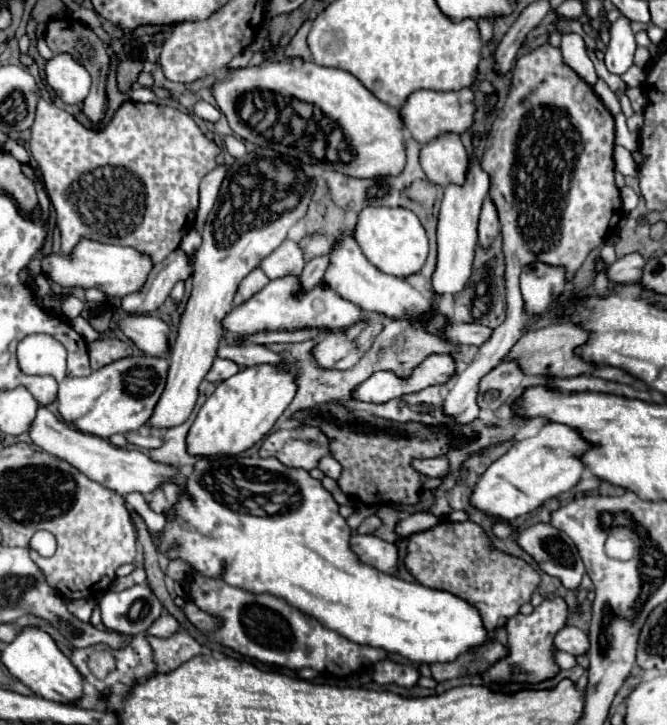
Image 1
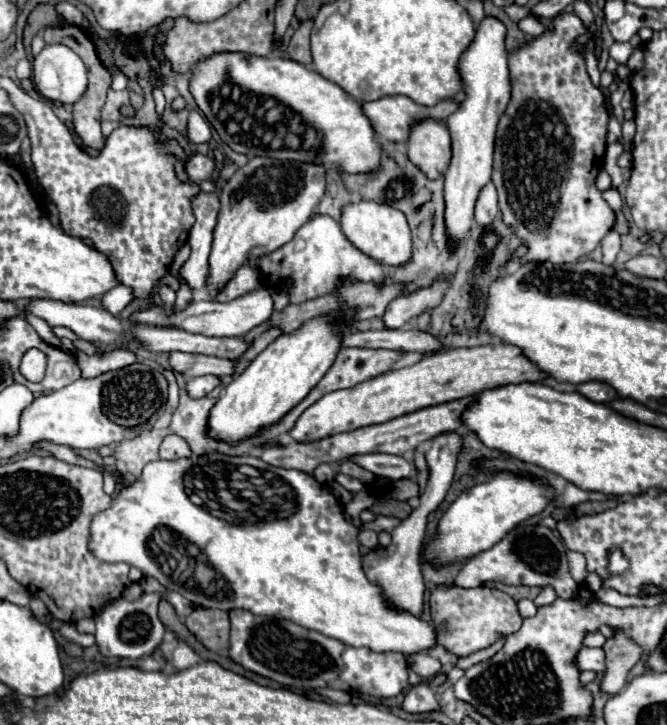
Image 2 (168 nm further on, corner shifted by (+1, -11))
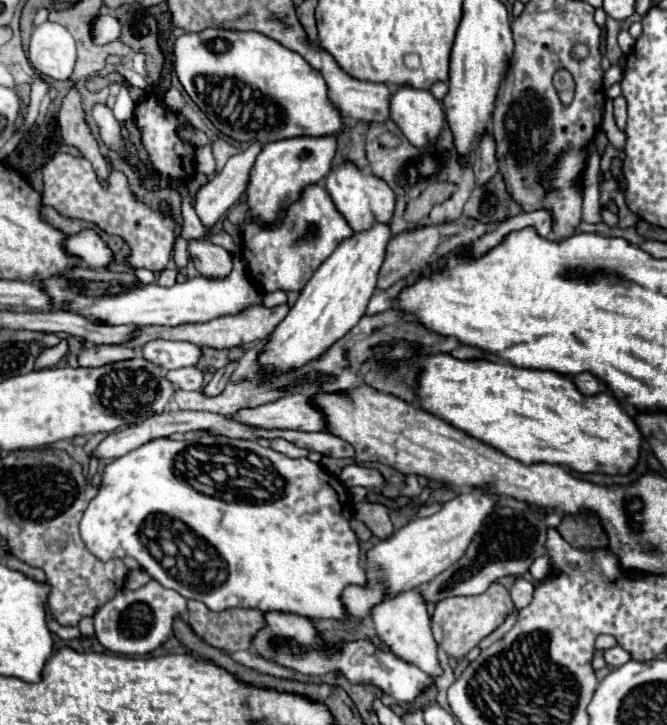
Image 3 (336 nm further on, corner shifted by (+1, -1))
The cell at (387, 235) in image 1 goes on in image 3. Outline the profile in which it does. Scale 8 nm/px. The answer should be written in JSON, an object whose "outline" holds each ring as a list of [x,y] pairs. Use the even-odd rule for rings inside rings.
{"outline":[[[346,160],[340,166],[332,168],[326,176],[326,190],[332,196],[336,210],[346,218],[350,228],[354,232],[368,230],[374,222],[390,222],[394,214],[394,194],[390,186],[382,180],[376,178],[374,174],[364,174],[354,162]]]}

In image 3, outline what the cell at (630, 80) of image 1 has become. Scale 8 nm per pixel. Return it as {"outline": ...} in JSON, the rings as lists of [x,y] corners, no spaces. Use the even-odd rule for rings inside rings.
{"outline":[[[618,65],[611,66],[603,76],[603,88],[604,90],[609,89],[615,83],[621,82],[623,78],[623,69]]]}

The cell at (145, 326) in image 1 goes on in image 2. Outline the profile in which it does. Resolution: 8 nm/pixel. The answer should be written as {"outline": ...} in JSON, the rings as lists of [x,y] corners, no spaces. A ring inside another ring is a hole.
{"outline":[[[32,300],[26,310],[44,318],[50,326],[66,326],[78,338],[124,348],[124,332],[120,318],[102,308],[88,304],[66,304],[58,300]]]}

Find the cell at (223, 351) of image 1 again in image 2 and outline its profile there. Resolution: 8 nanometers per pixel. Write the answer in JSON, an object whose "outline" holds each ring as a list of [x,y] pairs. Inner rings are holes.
{"outline":[[[172,352],[170,354],[170,368],[176,374],[188,376],[188,378],[206,376],[206,374],[226,376],[226,374],[232,374],[232,364],[236,364],[236,360],[202,356],[202,354],[186,354],[186,352]]]}

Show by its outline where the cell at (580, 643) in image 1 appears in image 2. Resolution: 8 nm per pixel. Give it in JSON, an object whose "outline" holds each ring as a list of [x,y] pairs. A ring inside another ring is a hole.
{"outline":[[[584,646],[576,654],[576,664],[580,670],[592,670],[596,674],[602,674],[604,672],[604,650]]]}

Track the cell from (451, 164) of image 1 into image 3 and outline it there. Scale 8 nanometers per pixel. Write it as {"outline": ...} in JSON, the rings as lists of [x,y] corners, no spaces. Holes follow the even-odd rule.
{"outline":[[[400,86],[390,94],[390,118],[414,146],[436,142],[444,128],[444,112],[430,90]]]}

